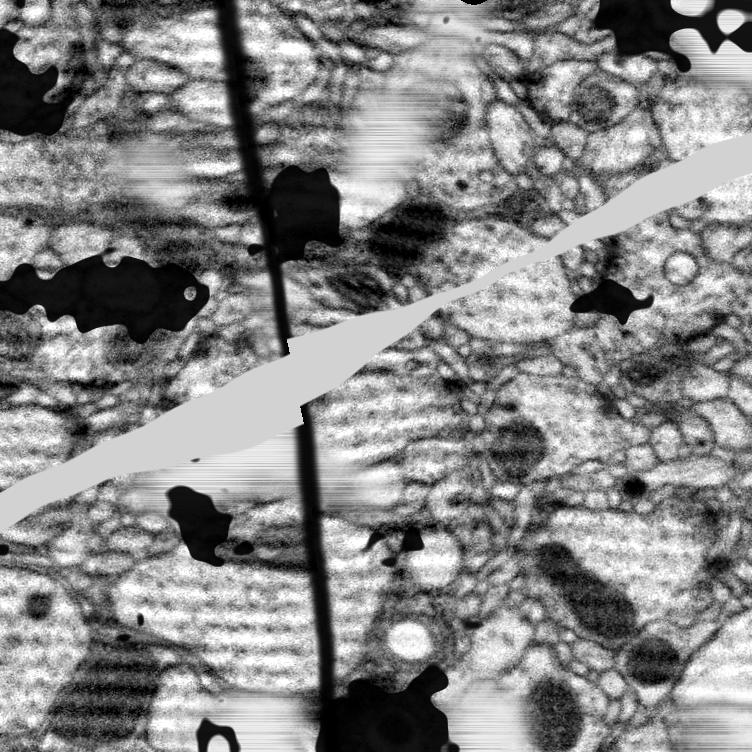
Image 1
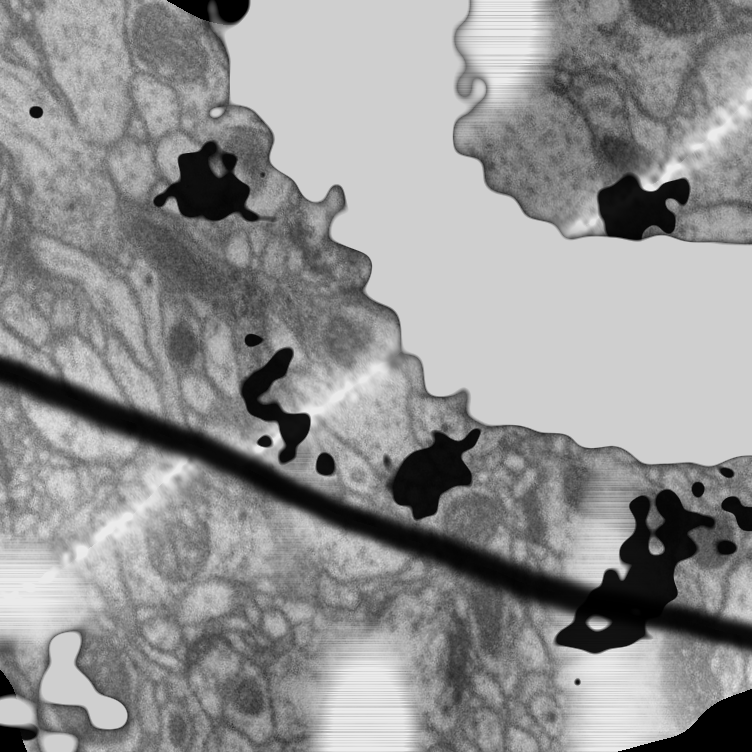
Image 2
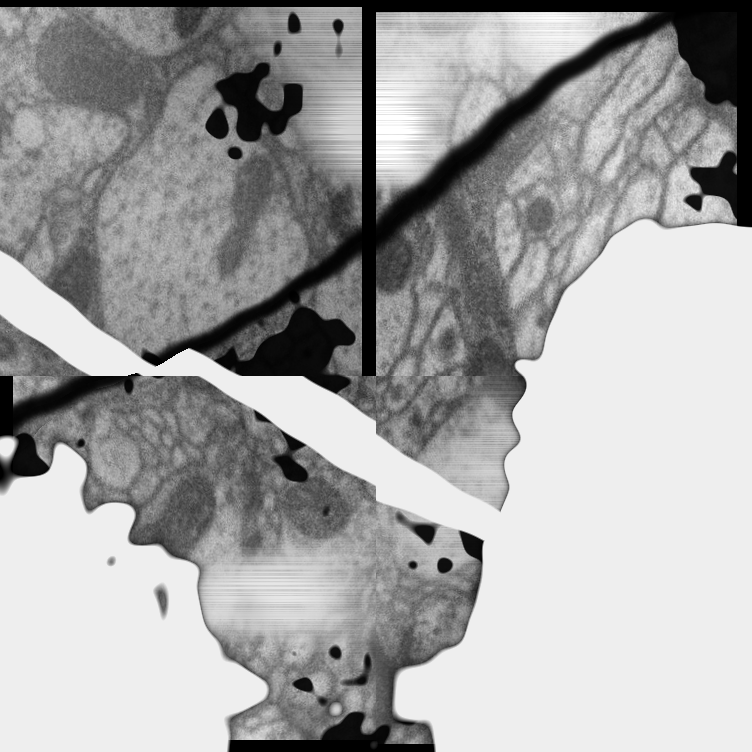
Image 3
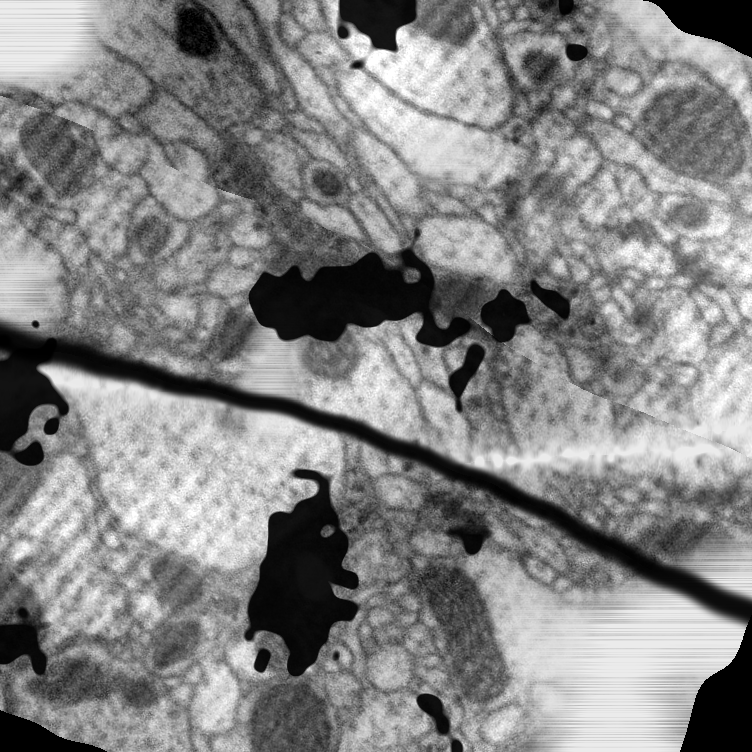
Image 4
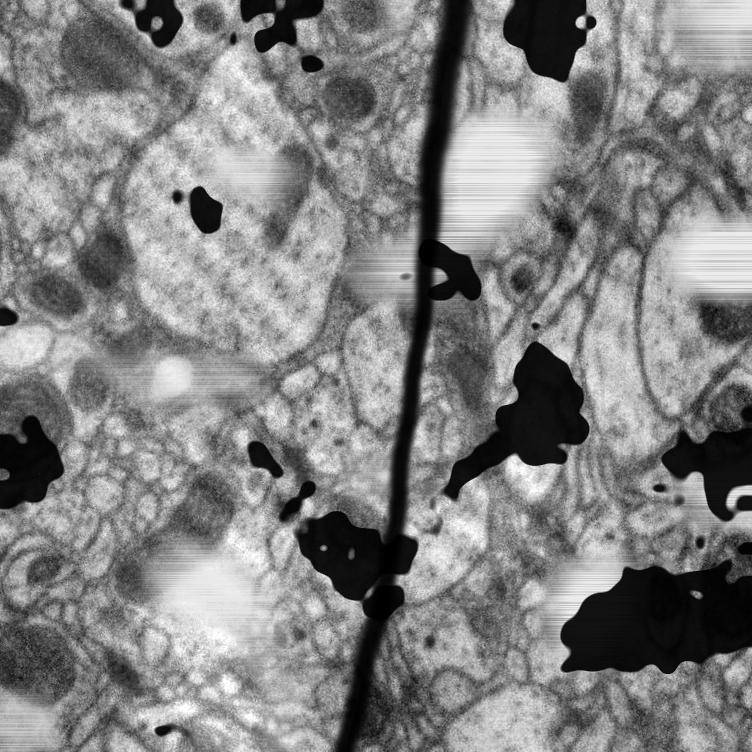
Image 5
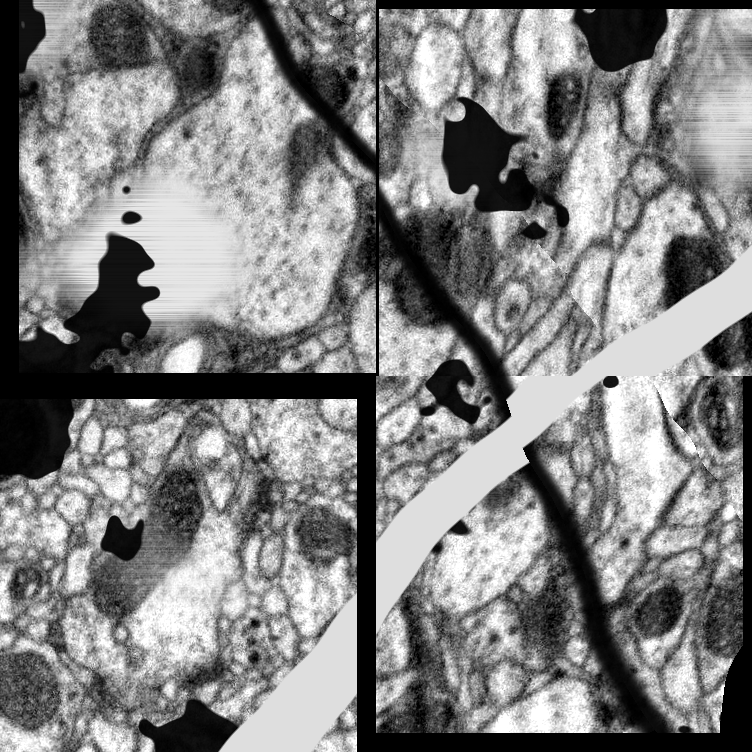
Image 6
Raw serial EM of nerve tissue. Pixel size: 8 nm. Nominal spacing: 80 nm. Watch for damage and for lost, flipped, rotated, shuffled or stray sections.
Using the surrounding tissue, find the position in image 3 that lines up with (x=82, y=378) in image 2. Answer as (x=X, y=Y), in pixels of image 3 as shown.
(x=643, y=196)

